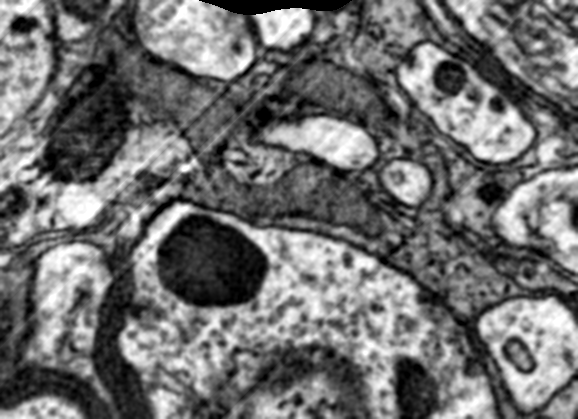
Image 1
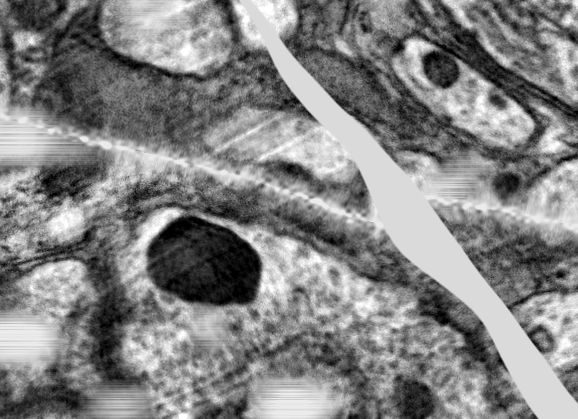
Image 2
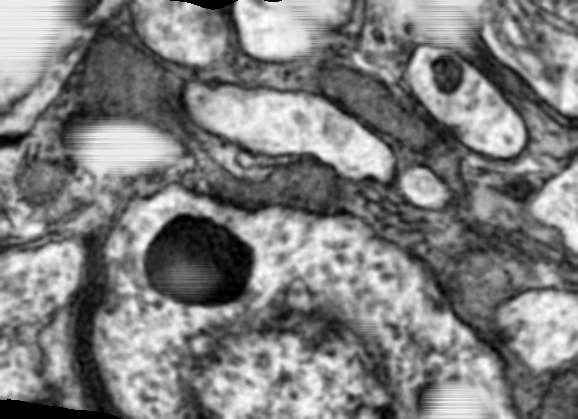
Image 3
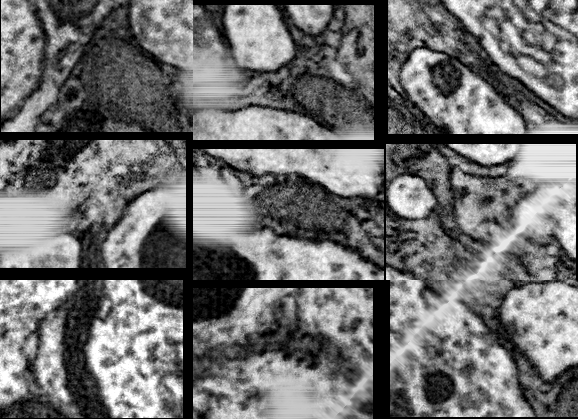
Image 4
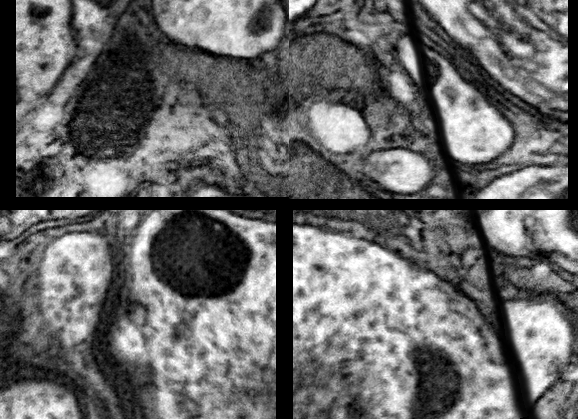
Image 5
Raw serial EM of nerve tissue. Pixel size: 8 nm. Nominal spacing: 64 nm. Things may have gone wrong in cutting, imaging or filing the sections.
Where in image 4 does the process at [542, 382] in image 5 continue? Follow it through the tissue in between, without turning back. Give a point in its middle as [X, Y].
[556, 326]

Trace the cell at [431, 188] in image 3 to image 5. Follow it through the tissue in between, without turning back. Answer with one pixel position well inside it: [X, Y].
[401, 173]

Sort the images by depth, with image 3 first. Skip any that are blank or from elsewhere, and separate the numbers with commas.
3, 4, 2, 1, 5

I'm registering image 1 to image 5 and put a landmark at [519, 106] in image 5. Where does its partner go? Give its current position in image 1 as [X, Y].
[540, 105]

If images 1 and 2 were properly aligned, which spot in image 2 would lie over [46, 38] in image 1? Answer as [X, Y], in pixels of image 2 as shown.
[3, 46]

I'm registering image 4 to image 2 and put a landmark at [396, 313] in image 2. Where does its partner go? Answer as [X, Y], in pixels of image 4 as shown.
[399, 301]

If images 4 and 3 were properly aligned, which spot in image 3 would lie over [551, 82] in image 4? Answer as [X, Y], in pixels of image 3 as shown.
[550, 75]

